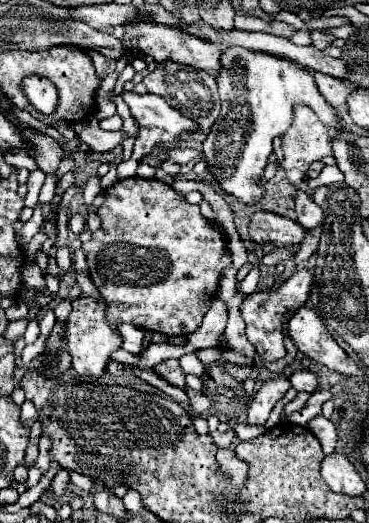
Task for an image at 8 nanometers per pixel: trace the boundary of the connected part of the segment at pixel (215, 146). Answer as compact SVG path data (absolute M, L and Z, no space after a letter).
M238 45L228 47L222 53L220 63L222 67L216 81L220 87L222 109L206 137L204 155L210 161L212 175L222 189L238 197L242 203L254 203L262 197L264 189L260 187L258 177L262 175L268 155L272 153L274 137L288 131L298 103L310 105L322 121L328 121L326 127L332 135L348 131L334 107L320 95L312 71L302 69L298 63Z

